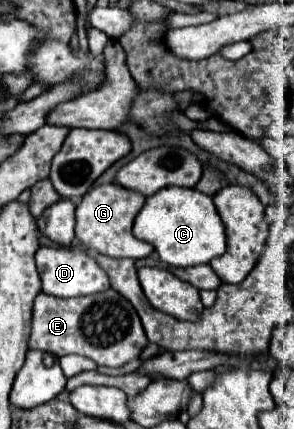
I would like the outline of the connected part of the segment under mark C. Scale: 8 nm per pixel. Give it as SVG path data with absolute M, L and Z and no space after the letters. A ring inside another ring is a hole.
M167 186L161 188L157 194L149 196L145 200L145 206L135 218L133 224L133 236L139 240L145 240L155 246L161 262L169 266L197 266L197 264L207 264L211 258L221 256L225 252L225 226L217 214L217 208L211 200L211 196L195 190L195 188L177 188L177 186Z

